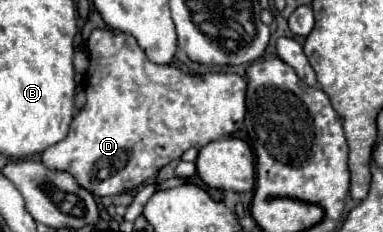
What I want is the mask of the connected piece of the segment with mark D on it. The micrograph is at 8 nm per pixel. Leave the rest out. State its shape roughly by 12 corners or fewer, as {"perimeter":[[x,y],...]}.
{"perimeter":[[93,30],[87,102],[41,154],[97,196],[243,128],[247,80]]}

